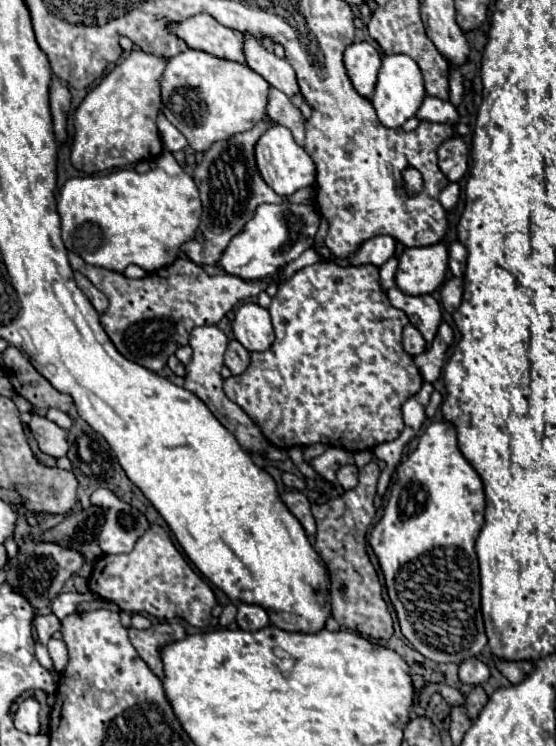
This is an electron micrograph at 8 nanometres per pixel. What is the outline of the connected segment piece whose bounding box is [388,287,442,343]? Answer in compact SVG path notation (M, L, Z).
M392 287L388 291L388 299L396 309L408 315L410 323L422 333L428 343L434 339L442 321L442 309L432 295L402 295L402 291Z

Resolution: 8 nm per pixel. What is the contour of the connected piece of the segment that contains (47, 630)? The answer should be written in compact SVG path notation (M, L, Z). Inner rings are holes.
M36 615L34 617L34 627L38 631L40 641L46 645L48 639L62 627L62 621L56 615Z

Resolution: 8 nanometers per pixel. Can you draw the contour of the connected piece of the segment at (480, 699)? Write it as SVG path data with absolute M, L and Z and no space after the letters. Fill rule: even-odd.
M480 685L470 689L470 693L466 695L466 709L468 709L470 719L478 717L478 711L486 705L486 699L488 699L488 695L486 695L486 691Z

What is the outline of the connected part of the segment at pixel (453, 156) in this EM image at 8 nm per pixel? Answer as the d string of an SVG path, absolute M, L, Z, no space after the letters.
M462 137L446 139L438 149L438 165L448 181L460 181L468 169L468 147Z

